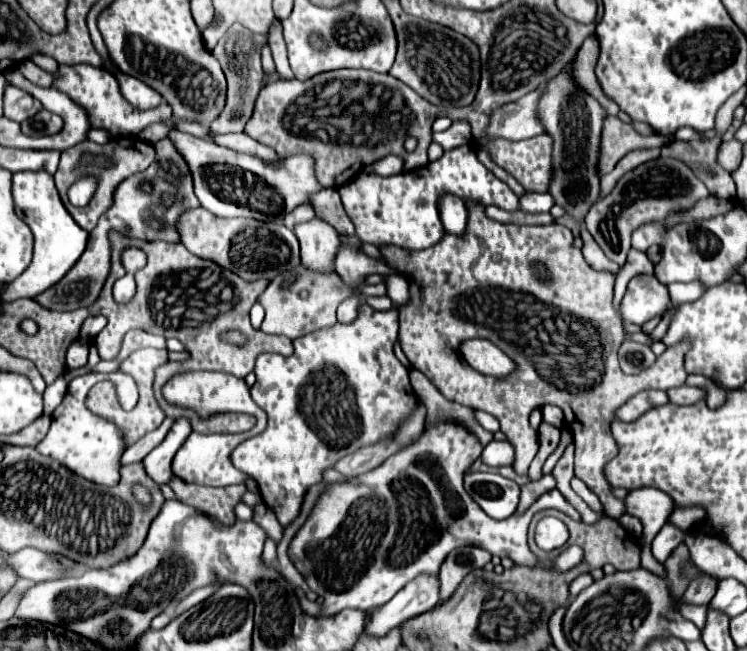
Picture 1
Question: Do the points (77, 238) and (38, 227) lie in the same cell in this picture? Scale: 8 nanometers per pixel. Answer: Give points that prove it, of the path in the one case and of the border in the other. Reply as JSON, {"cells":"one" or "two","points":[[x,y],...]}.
{"cells":"one","points":[[57,233]]}

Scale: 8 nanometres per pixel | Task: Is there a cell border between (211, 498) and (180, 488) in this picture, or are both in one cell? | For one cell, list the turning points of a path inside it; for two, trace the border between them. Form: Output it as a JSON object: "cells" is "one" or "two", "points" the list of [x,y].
{"cells":"one","points":[[196,495]]}

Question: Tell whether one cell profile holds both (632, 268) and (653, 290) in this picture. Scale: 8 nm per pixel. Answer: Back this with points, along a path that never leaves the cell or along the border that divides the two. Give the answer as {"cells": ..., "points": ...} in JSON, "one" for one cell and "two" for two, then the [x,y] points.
{"cells":"two","points":[[620,310],[621,301],[627,292],[629,281],[637,275],[655,274]]}

